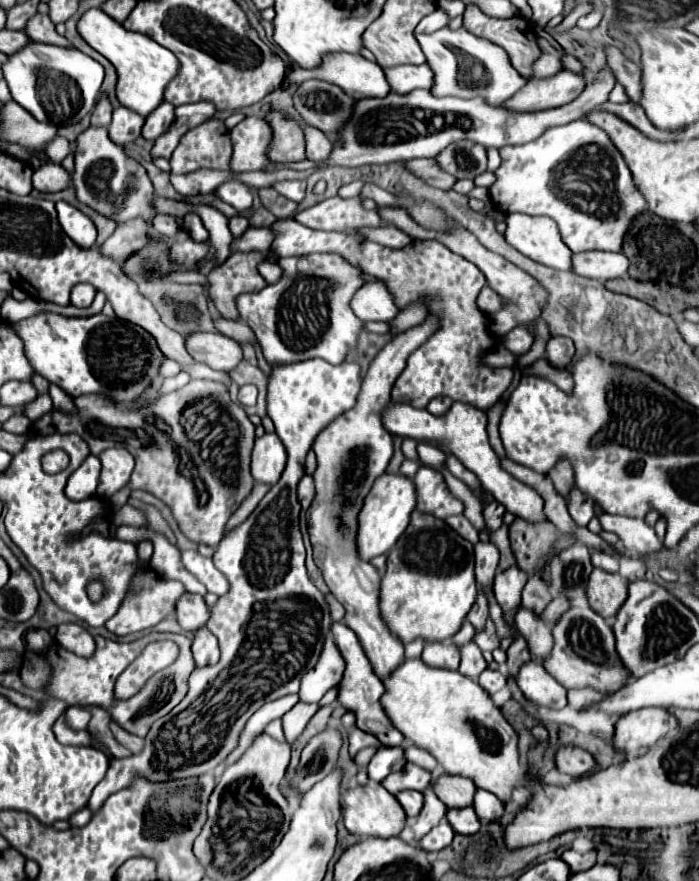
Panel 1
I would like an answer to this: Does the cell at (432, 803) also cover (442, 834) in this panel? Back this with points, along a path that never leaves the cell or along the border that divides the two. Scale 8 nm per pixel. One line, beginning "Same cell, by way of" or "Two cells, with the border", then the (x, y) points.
Two cells, with the border (419, 844), (424, 839), (424, 836), (428, 835), (428, 832), (430, 832), (432, 828), (435, 828), (443, 819), (445, 819)

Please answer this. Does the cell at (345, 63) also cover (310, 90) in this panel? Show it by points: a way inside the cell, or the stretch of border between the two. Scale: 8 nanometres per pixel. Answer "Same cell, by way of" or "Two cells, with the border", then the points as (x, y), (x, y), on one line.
Two cells, with the border (297, 85), (306, 80), (313, 79), (327, 82), (328, 84), (338, 86), (348, 96), (355, 98), (357, 101)

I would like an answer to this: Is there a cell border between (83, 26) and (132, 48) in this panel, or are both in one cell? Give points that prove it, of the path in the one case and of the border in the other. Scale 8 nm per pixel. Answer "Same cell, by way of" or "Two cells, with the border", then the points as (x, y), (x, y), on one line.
Same cell, by way of (108, 39)

